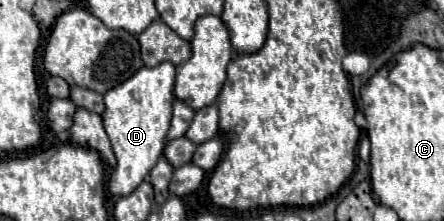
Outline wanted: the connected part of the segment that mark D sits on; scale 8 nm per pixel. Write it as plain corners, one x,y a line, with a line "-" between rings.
161,62
155,68
143,66
141,72
131,76
125,84
109,90
105,94
105,132
109,134
111,146
117,156
117,168
109,178
109,192
113,196
127,196
133,192
157,164
163,148
167,144
165,136
173,116
173,86
175,86
177,68
169,62

